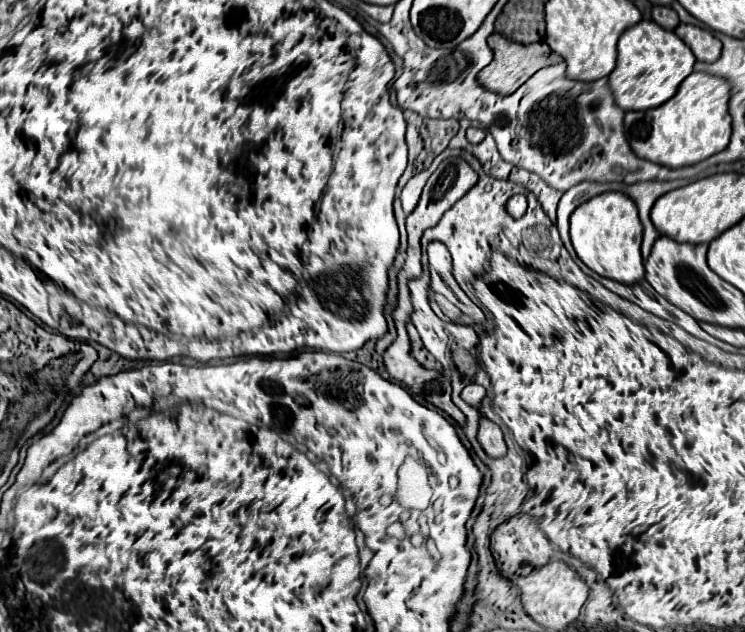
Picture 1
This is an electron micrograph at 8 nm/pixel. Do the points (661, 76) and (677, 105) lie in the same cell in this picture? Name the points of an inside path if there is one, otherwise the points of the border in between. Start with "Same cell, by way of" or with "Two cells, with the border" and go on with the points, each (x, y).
Two cells, with the border (625, 112), (651, 110), (661, 106), (674, 96), (682, 80), (693, 72)

